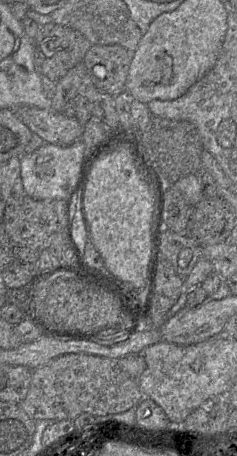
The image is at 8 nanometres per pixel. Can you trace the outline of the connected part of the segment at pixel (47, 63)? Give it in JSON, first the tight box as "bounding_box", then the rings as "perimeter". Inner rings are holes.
{"bounding_box":[33,22,92,82],"perimeter":[[[53,22],[40,26],[38,34],[33,39],[34,66],[41,76],[58,82],[71,68],[83,61],[92,44],[82,33],[67,26]]]}

